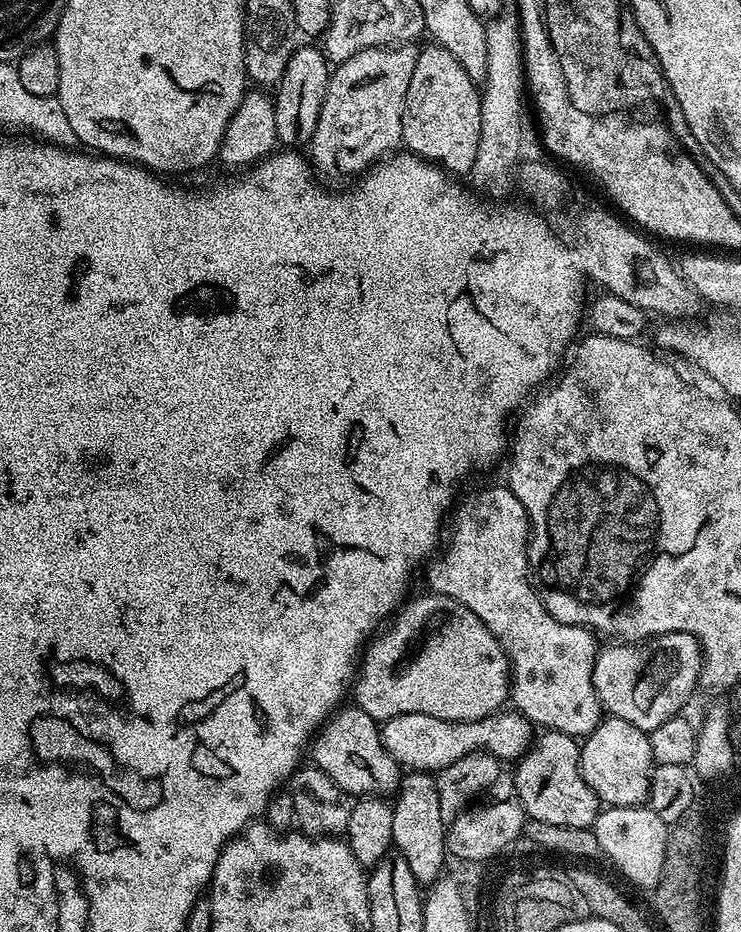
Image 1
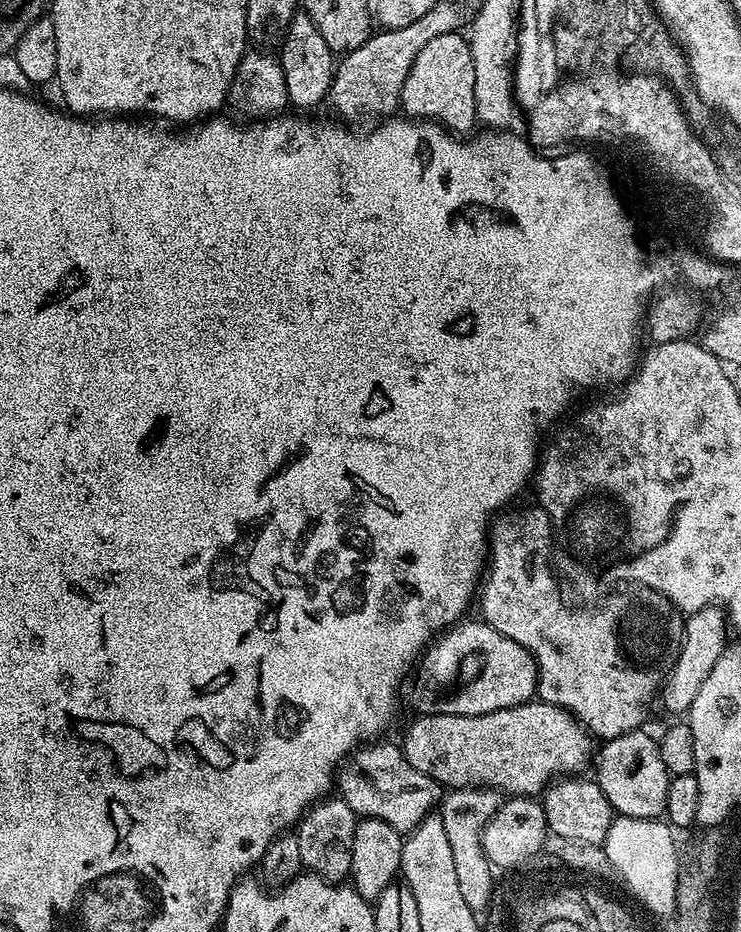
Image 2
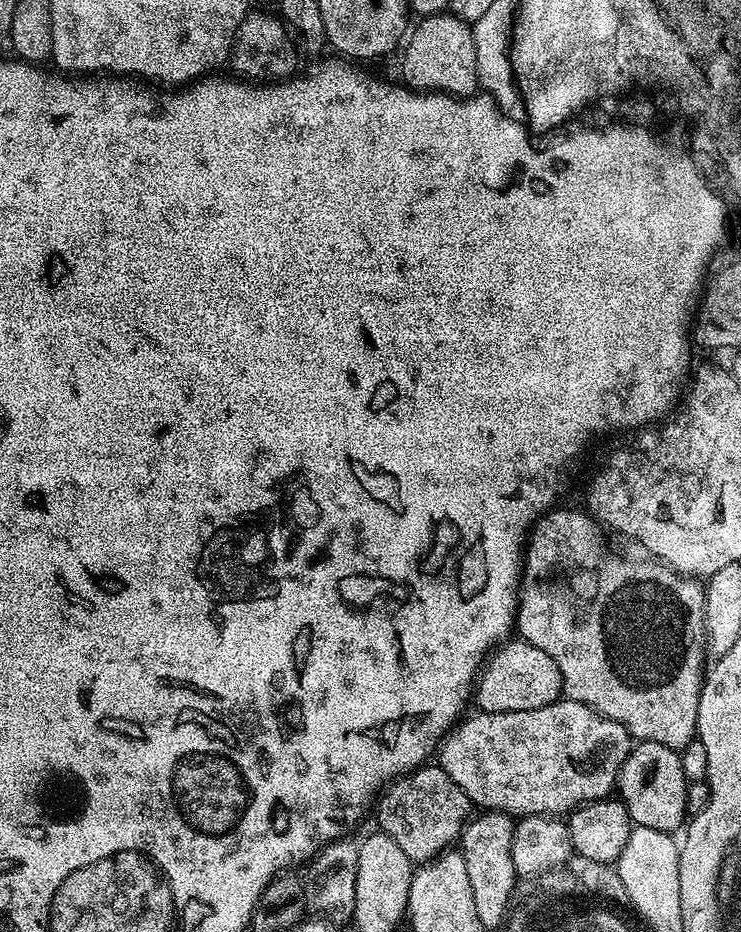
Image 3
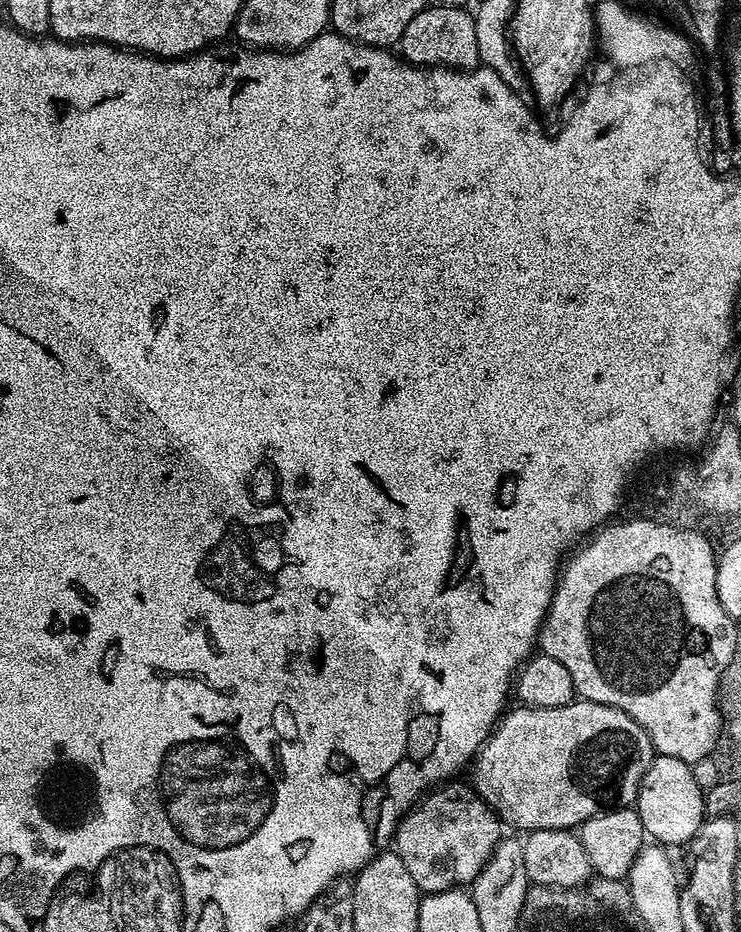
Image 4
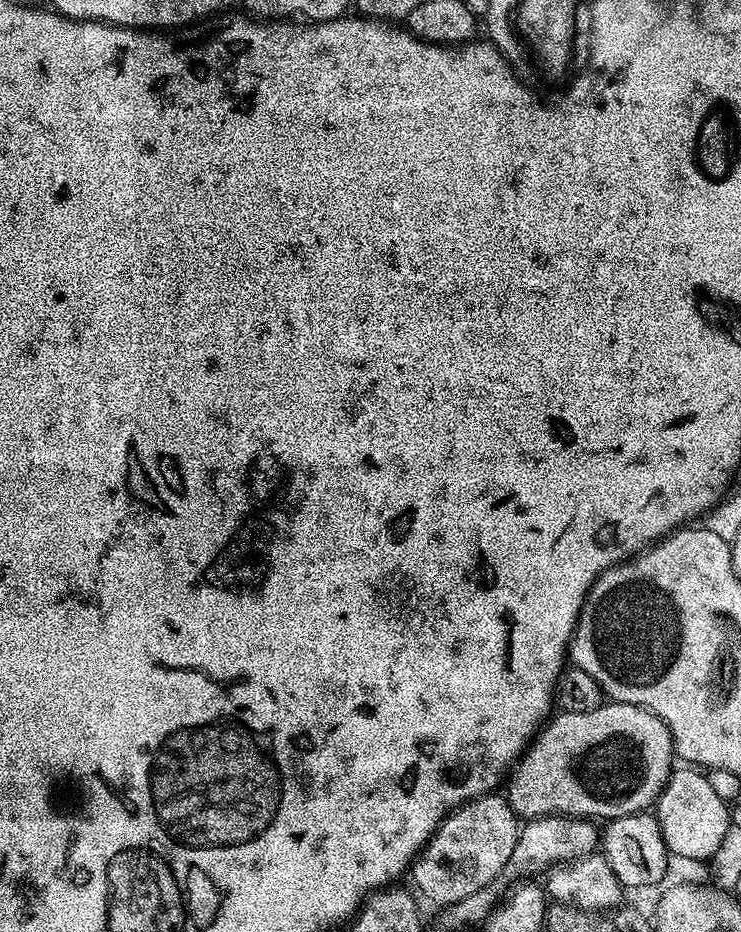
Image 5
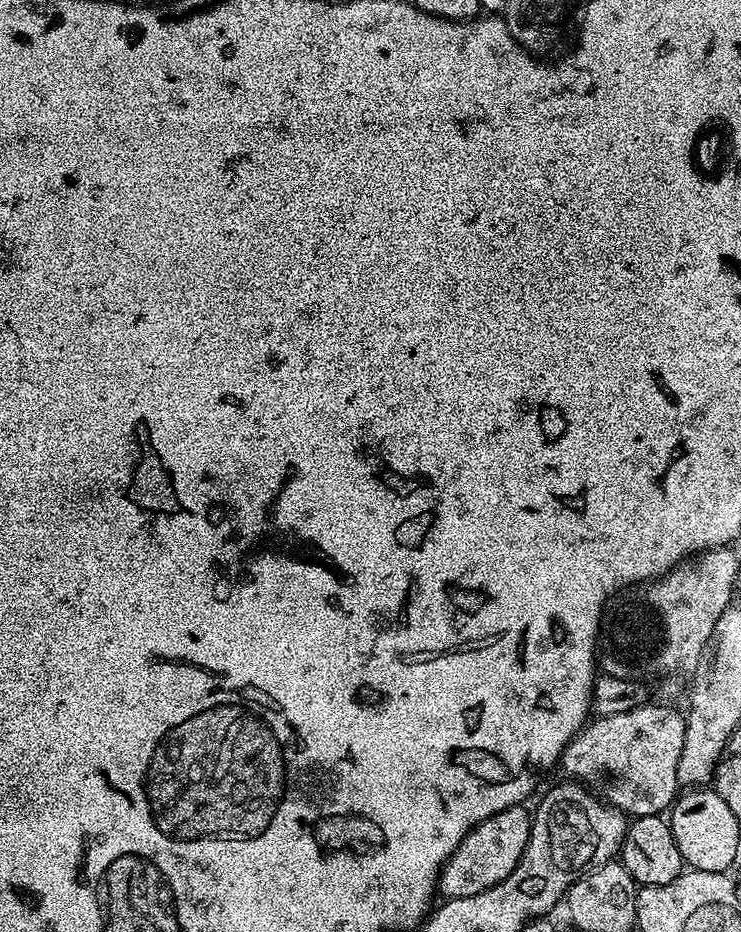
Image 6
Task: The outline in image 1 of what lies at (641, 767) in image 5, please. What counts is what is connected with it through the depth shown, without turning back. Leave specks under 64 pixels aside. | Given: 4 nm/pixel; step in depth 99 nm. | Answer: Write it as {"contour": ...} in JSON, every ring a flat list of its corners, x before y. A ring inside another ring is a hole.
{"contour":[[504,710,495,716,487,716,474,722,450,722,442,718,430,718,430,714,398,714,379,725,380,737,384,749,394,758,397,764,414,772,438,774,446,766,458,762,460,756,469,756,471,752,488,752,501,762,515,762,530,747,530,721,515,710]]}

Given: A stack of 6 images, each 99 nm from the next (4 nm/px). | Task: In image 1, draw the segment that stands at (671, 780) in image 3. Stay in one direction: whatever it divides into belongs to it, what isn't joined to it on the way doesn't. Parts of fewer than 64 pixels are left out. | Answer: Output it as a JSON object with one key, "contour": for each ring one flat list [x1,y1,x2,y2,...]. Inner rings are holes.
{"contour":[[617,716,601,719,600,725,589,736,583,737,580,744,582,778,586,778,586,786,590,786,590,790,594,790,594,794,600,800,601,805,614,808,635,808,647,801,650,778,654,767,648,737,649,733,638,730,638,726,630,726,630,722]]}

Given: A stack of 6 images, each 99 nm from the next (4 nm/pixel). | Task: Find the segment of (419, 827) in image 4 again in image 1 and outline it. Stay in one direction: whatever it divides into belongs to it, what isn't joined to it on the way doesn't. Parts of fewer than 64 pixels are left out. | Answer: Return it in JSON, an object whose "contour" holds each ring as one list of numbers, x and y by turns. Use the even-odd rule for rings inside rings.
{"contour":[[341,706,328,717,315,733,310,744,311,763,322,769,343,792,353,798,366,796,387,797,399,789,402,779,401,765,384,749,378,722,355,706]]}

